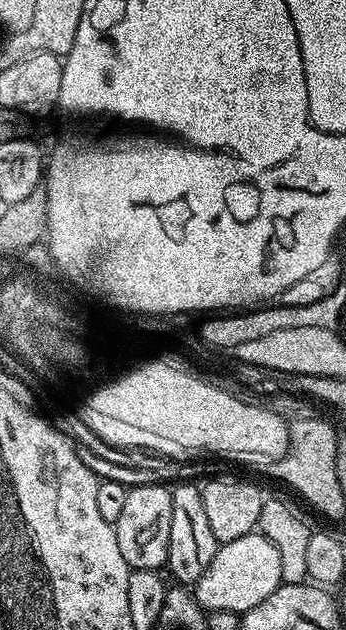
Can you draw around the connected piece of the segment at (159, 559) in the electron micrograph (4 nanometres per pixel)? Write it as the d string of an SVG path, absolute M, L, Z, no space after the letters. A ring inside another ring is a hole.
M148 483L142 487L131 487L127 490L127 502L119 512L119 521L115 524L113 532L119 541L119 553L123 553L123 561L135 571L147 569L148 571L161 571L168 564L167 549L171 545L171 497L172 490L159 483Z

